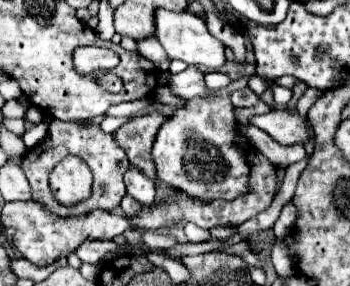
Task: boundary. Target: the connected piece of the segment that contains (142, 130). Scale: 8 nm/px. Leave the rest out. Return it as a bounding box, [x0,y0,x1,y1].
[115,113,169,179]

